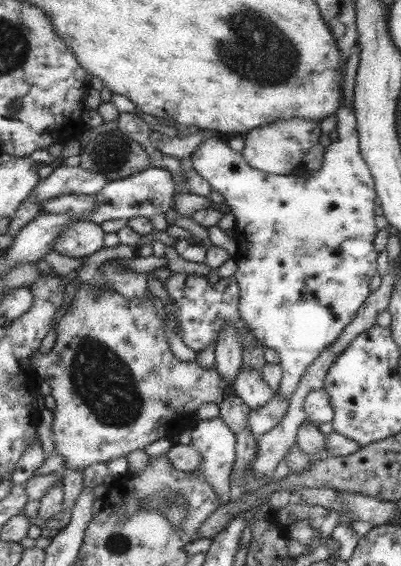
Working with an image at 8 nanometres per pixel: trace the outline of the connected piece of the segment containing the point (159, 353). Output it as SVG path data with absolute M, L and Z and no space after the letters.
M81 284L77 289L74 299L62 319L54 326L57 333L57 341L53 346L52 351L47 354L42 354L38 350L31 357L34 374L39 379L44 379L51 386L51 394L56 401L56 407L52 411L54 413L54 420L52 422L52 434L56 453L64 457L64 469L85 469L96 463L111 462L113 459L119 457L126 457L130 451L134 449L144 449L148 443L156 441L157 439L171 439L176 438L177 434L186 426L191 425L194 419L196 409L202 403L219 403L229 396L227 387L225 387L224 380L219 376L219 372L214 367L204 368L198 367L196 361L194 365L190 365L191 361L178 361L170 353L168 347L168 339L162 337L162 321L158 319L158 312L155 304L152 303L150 295L139 298L128 298L121 296L118 292L104 292L99 295L99 291L93 288L90 284Z

